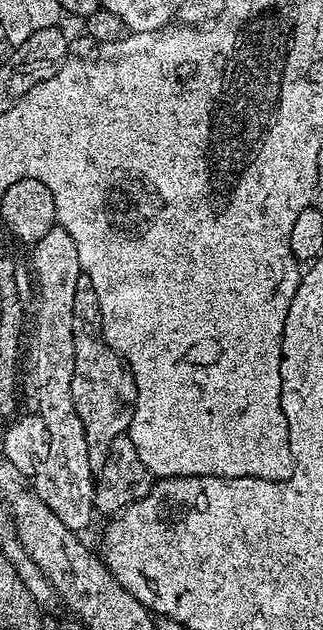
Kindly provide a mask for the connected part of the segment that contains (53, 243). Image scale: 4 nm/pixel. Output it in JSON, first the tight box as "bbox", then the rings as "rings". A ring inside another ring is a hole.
{"bbox":[28,226,94,533],"rings":[[[59,226],[52,228],[36,244],[31,245],[32,272],[36,275],[36,288],[40,291],[40,301],[36,304],[36,325],[32,328],[32,349],[28,352],[28,360],[32,363],[32,384],[36,387],[35,411],[46,422],[46,430],[50,438],[50,450],[46,454],[46,462],[36,471],[34,491],[44,500],[44,505],[57,516],[67,528],[73,532],[83,533],[83,528],[94,517],[94,470],[90,466],[90,454],[86,450],[86,438],[82,430],[82,422],[74,410],[72,397],[72,379],[74,366],[78,363],[76,356],[76,291],[82,284],[82,273],[78,262],[78,250],[74,250],[74,240],[66,230]]]}

